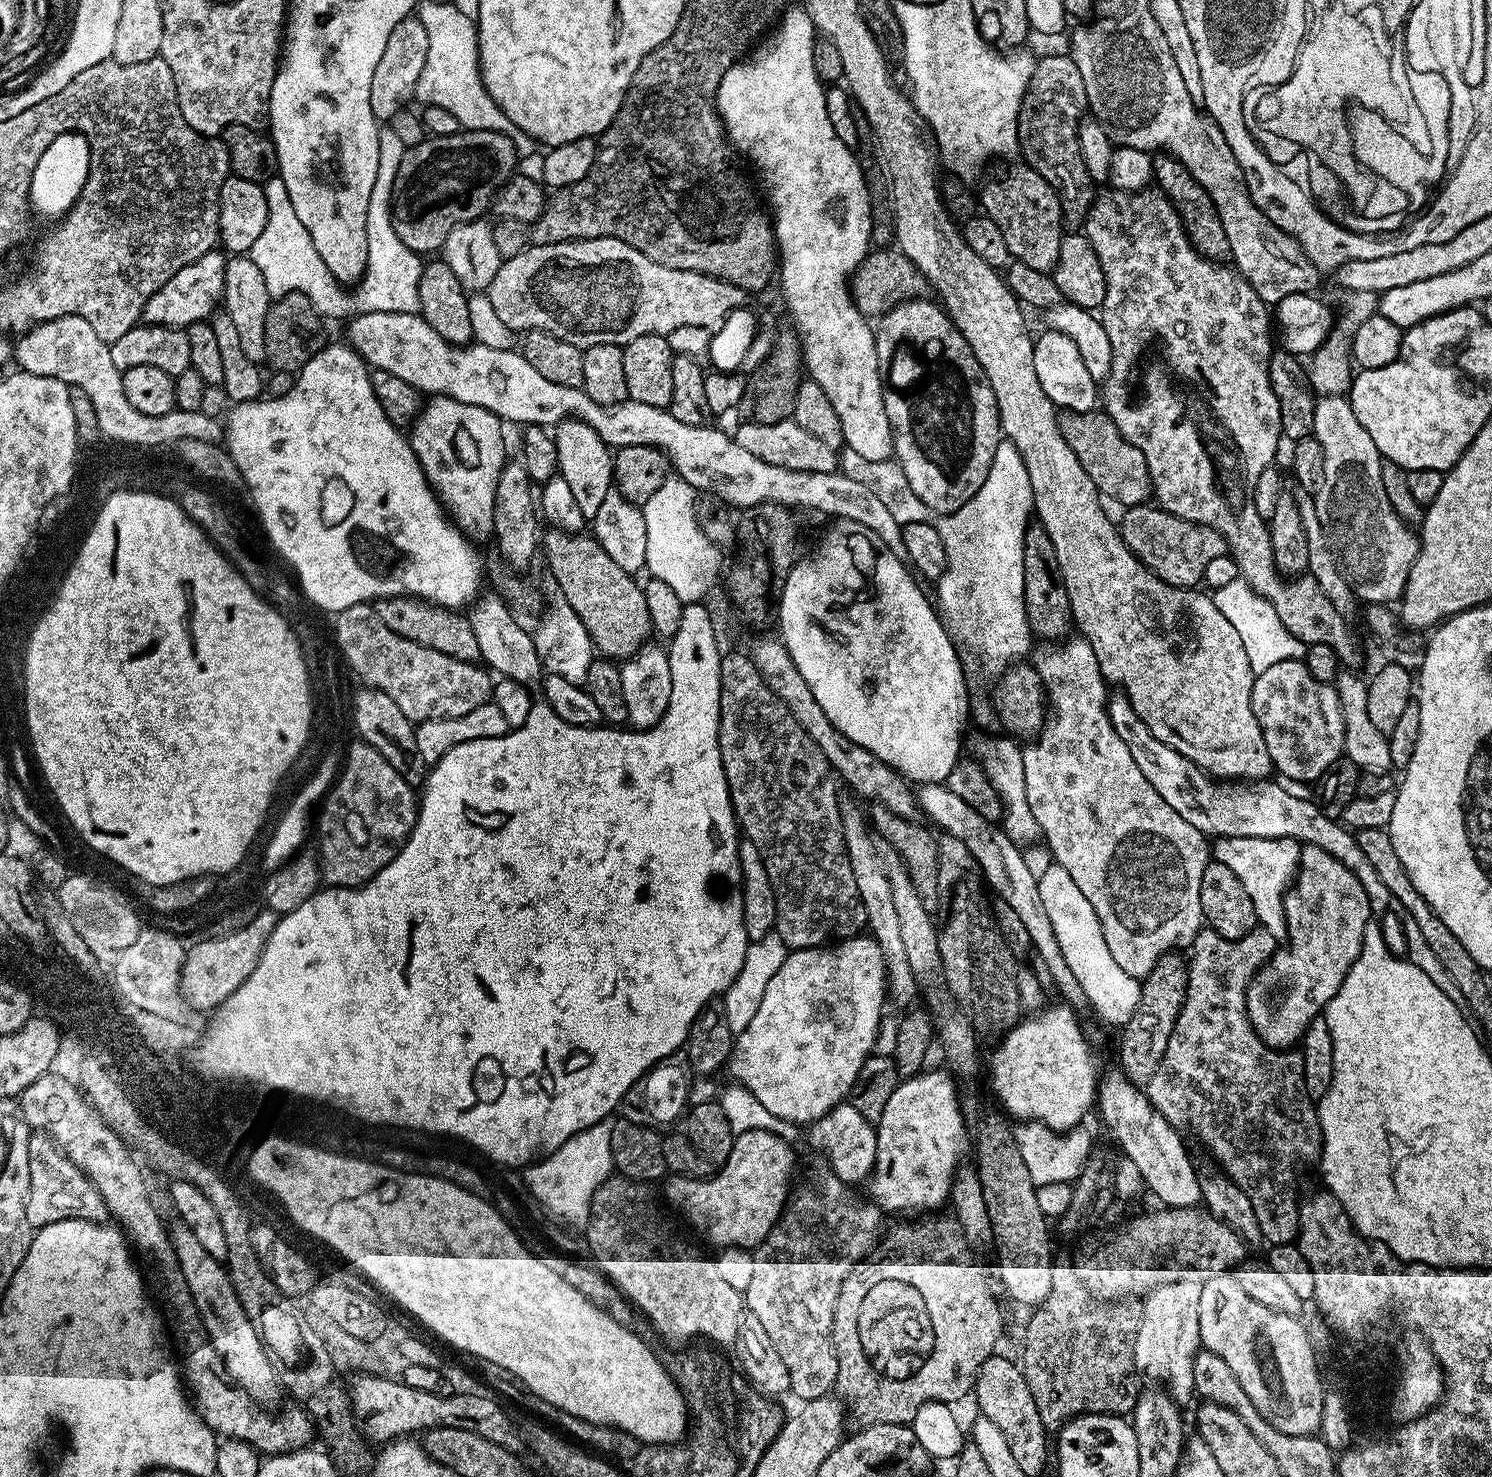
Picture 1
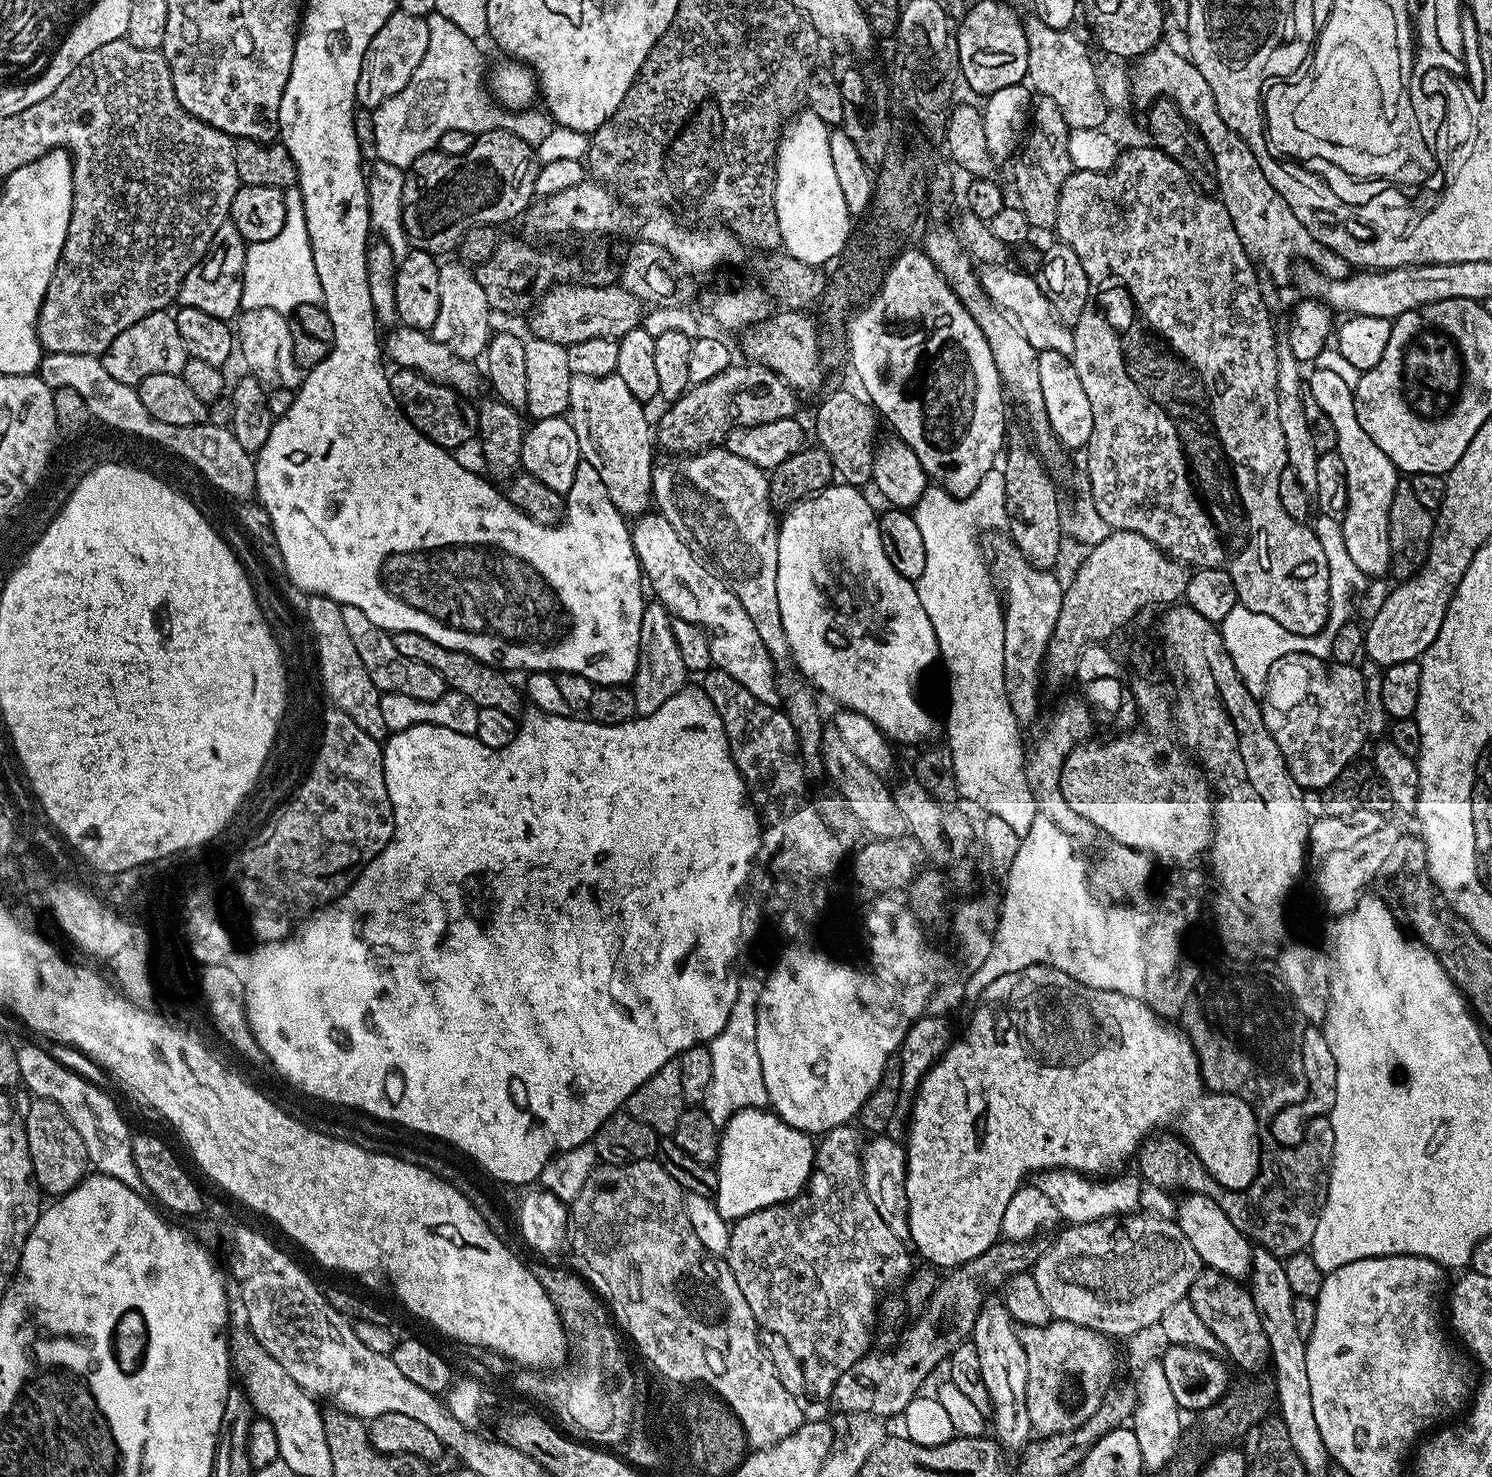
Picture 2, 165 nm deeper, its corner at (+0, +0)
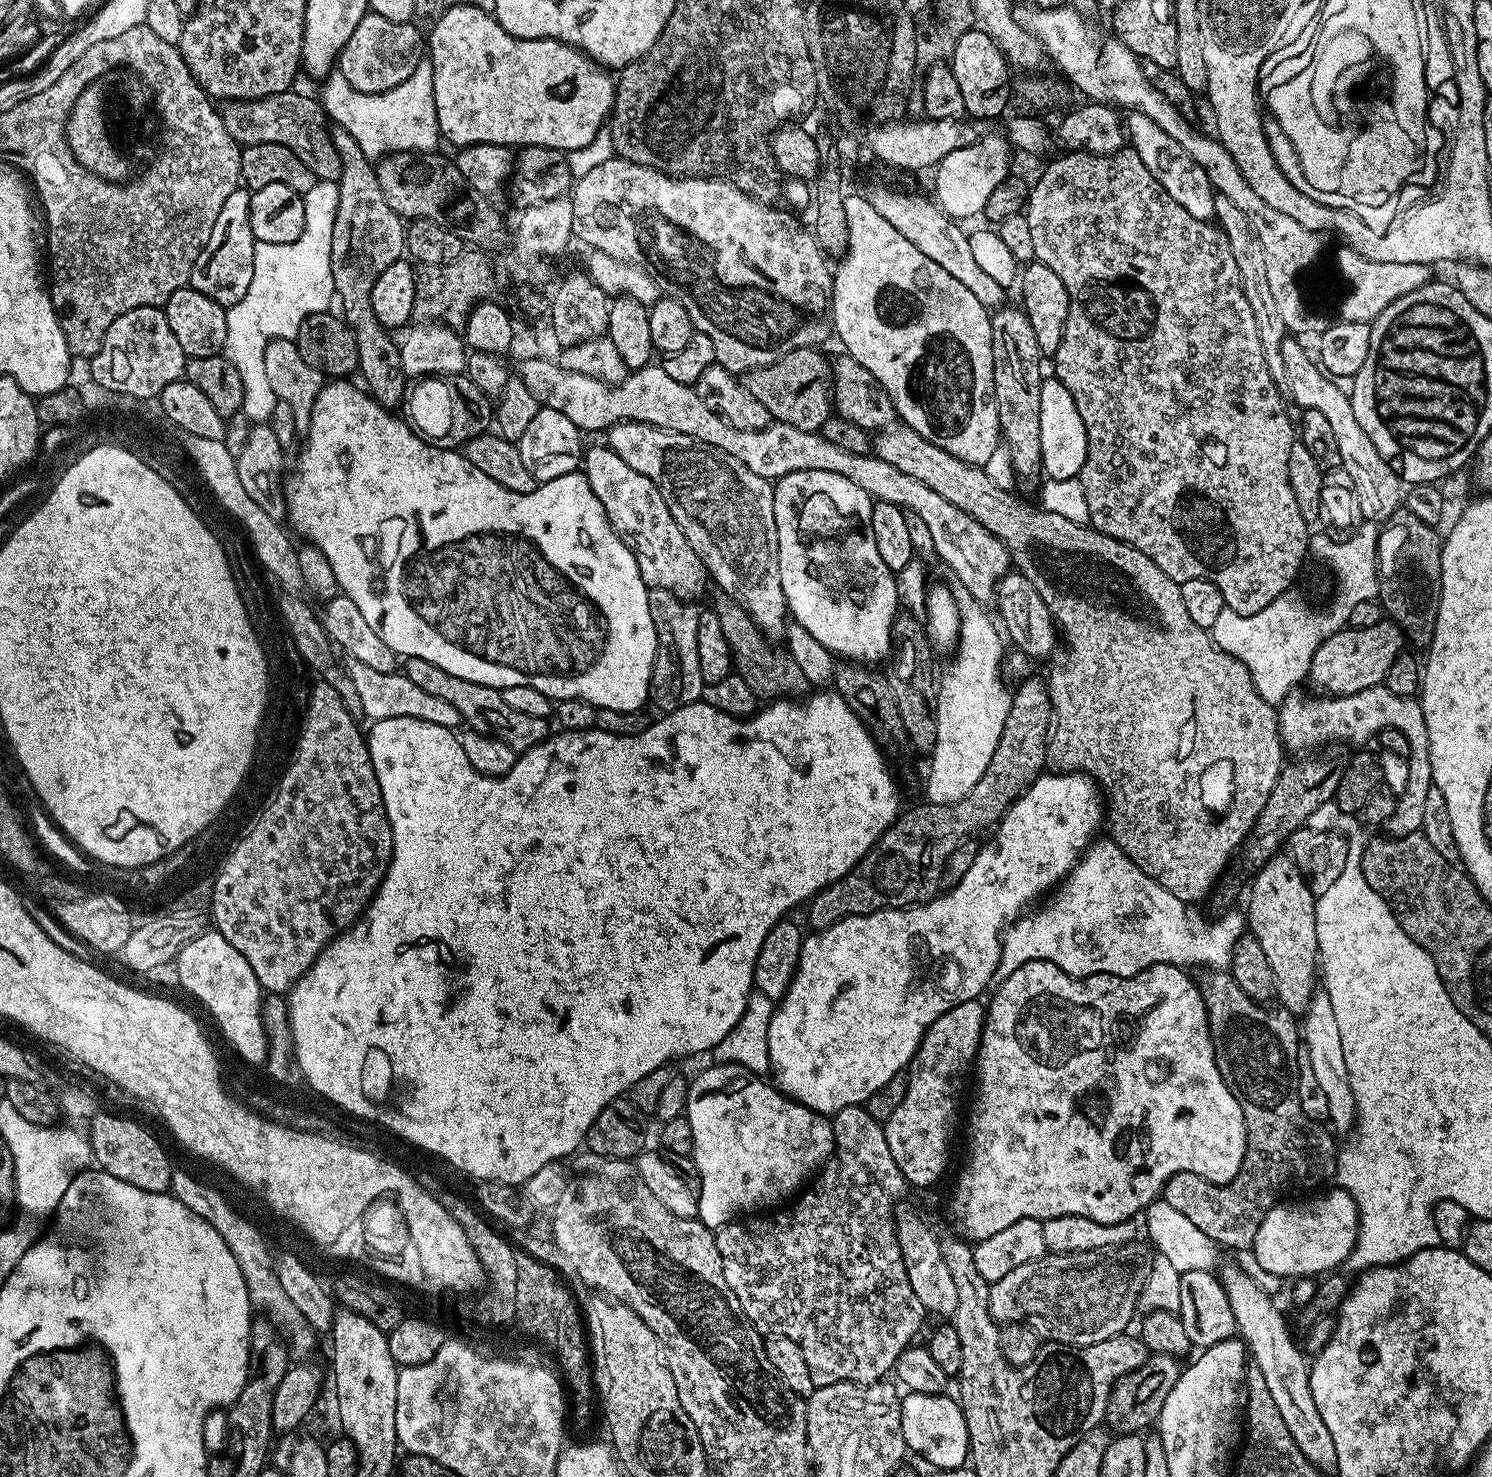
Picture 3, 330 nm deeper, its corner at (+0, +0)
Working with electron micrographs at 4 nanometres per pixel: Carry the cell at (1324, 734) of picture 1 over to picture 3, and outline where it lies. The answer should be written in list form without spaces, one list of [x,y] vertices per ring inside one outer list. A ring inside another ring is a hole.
[[[1384,685],[1367,687],[1358,694],[1329,696],[1317,695],[1318,698],[1304,698],[1298,692],[1288,695],[1279,705],[1280,739],[1287,751],[1294,754],[1306,754],[1315,751],[1334,740],[1350,742],[1364,746],[1368,740],[1373,740],[1384,731],[1393,730],[1402,735],[1410,743],[1408,765],[1410,766],[1410,782],[1406,782],[1406,790],[1396,797],[1394,814],[1386,818],[1382,828],[1387,835],[1394,838],[1405,837],[1406,834],[1419,832],[1423,829],[1423,815],[1434,791],[1433,767],[1430,766],[1429,731],[1426,728],[1424,707],[1417,697],[1402,696],[1391,693]]]

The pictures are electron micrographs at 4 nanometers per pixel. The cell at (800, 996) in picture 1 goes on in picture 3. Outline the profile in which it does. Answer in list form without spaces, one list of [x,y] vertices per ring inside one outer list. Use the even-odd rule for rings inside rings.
[[[1049,771],[1047,774],[1037,776],[1024,789],[1024,793],[1004,812],[991,833],[991,835],[993,834],[992,840],[979,845],[974,858],[974,866],[970,866],[970,870],[966,870],[966,874],[957,884],[953,884],[947,889],[948,893],[945,891],[943,894],[937,894],[926,903],[913,904],[911,908],[886,907],[879,908],[876,912],[865,916],[844,916],[832,923],[829,928],[821,928],[805,935],[796,974],[786,994],[773,1007],[770,1018],[770,1034],[768,1035],[770,1062],[768,1066],[771,1079],[776,1087],[791,1100],[796,1100],[802,1106],[829,1118],[835,1116],[838,1110],[846,1110],[846,1106],[867,1105],[870,1094],[874,1094],[874,1090],[886,1086],[886,1082],[890,1082],[890,1078],[901,1075],[907,1069],[912,1062],[913,1054],[916,1053],[916,1048],[920,1045],[920,1040],[938,1017],[962,1002],[970,1002],[983,997],[983,992],[989,991],[992,975],[998,966],[1002,933],[1006,926],[1013,923],[1027,909],[1024,908],[1027,904],[1038,899],[1043,892],[1049,893],[1060,881],[1063,881],[1064,877],[1076,867],[1080,857],[1088,851],[1097,835],[1095,832],[1099,828],[1102,828],[1102,792],[1096,781],[1091,776],[1079,772]]]

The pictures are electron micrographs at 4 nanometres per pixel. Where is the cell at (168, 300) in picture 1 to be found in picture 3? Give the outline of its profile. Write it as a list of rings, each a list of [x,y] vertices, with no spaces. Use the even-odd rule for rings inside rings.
[[[241,186],[230,194],[230,198],[226,198],[214,222],[214,230],[210,230],[210,242],[194,262],[191,287],[225,306],[242,302],[242,298],[246,298],[246,290],[250,290],[250,278],[254,278],[254,250],[257,243],[254,230],[250,230],[251,197],[252,192]]]

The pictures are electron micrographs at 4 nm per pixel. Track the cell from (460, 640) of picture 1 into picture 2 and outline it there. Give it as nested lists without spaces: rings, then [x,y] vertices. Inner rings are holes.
[[[398,632],[392,636],[392,641],[394,650],[398,650],[398,654],[402,654],[402,658],[414,658],[414,662],[422,662],[425,666],[430,666],[430,670],[438,670],[438,674],[442,674],[444,683],[449,689],[466,694],[466,698],[470,698],[470,702],[474,702],[481,709],[502,710],[511,716],[516,716],[521,711],[521,689],[517,685],[516,689],[504,677],[507,675],[501,669],[490,664],[483,664],[470,654],[462,654],[458,650],[446,650],[446,646],[438,646],[438,642],[430,642],[430,638],[426,638],[422,634]]]

